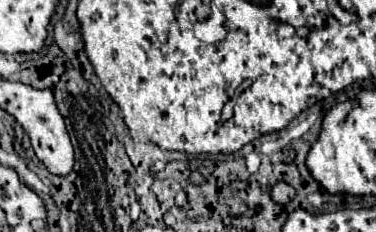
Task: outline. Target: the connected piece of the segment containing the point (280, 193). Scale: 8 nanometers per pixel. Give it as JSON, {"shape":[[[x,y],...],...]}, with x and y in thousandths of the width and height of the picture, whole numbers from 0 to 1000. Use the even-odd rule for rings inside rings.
{"shape":[[[753,780],[731,789],[731,797],[726,797],[726,815],[721,815],[721,858],[726,858],[731,875],[742,875],[742,884],[769,875],[779,849],[785,849],[785,815],[779,815],[774,797],[753,789]]]}

